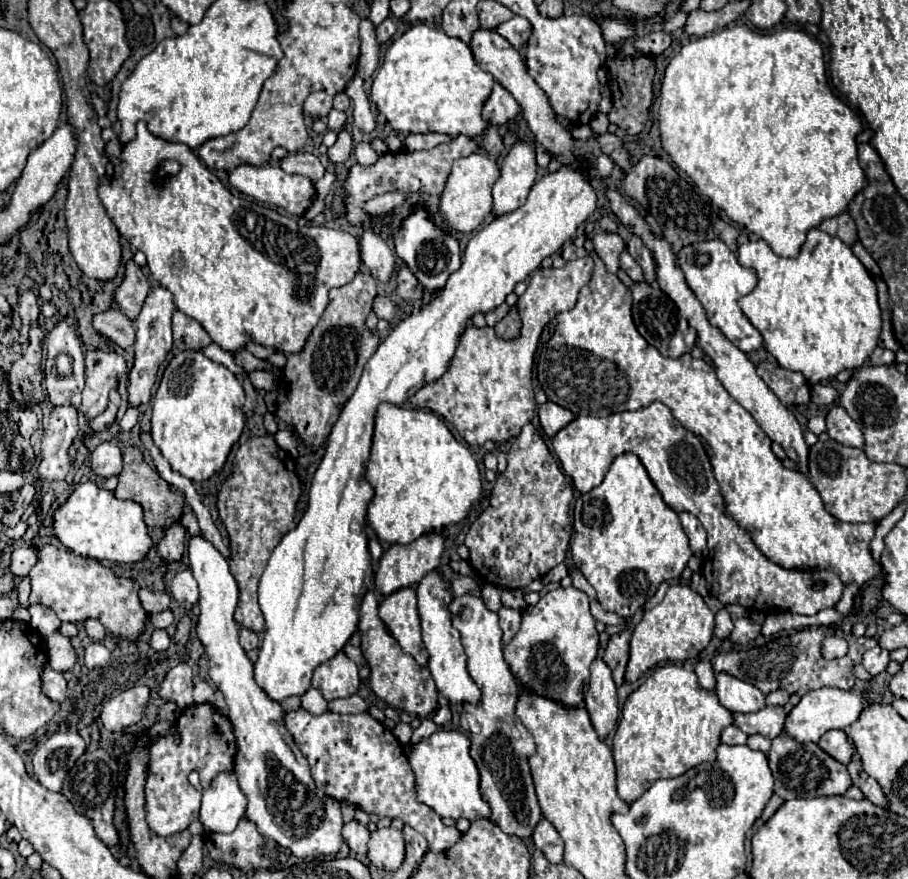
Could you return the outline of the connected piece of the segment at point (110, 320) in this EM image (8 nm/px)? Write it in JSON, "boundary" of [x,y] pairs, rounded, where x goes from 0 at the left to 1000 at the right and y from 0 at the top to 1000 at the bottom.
{"boundary":[[[119,352],[106,358],[104,372],[134,397],[141,397],[150,388],[150,377],[145,372],[145,365],[130,352]]]}

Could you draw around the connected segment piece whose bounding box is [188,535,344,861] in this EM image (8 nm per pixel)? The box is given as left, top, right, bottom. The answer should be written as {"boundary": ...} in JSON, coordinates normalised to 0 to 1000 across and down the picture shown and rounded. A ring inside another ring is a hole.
{"boundary":[[[209,611],[207,615],[207,631],[209,631],[209,650],[214,659],[218,661],[220,668],[220,702],[216,711],[218,727],[222,729],[229,752],[231,752],[231,770],[240,779],[240,784],[247,788],[247,795],[253,807],[253,823],[258,827],[258,838],[260,838],[260,879],[262,879],[262,891],[267,900],[273,907],[273,920],[271,929],[284,939],[284,945],[293,950],[295,954],[302,954],[306,961],[315,964],[322,968],[322,973],[330,977],[352,977],[352,975],[363,975],[374,968],[377,961],[377,927],[374,927],[374,914],[359,902],[346,900],[346,886],[341,882],[341,873],[333,854],[324,848],[322,838],[317,836],[317,829],[313,827],[313,807],[308,800],[297,797],[293,788],[282,779],[278,770],[278,754],[269,738],[262,732],[262,720],[264,713],[258,706],[258,693],[262,688],[262,666],[253,652],[251,638],[244,634],[244,629],[227,613],[227,611]]]}

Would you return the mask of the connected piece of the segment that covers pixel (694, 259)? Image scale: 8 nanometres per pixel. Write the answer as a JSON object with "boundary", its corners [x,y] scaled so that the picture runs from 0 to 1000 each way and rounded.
{"boundary":[[[793,272],[753,281],[747,288],[747,301],[753,308],[758,327],[764,331],[769,342],[775,347],[782,367],[789,370],[815,399],[826,402],[826,399],[837,397],[841,390],[839,381],[813,349],[813,340],[824,336],[833,327],[833,322],[835,322],[833,311],[824,304],[817,304],[811,295],[811,290]]]}

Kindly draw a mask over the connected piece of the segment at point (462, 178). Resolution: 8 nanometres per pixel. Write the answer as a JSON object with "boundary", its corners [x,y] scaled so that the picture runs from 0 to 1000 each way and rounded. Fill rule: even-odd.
{"boundary":[[[520,174],[515,179],[502,181],[491,206],[491,215],[485,224],[485,238],[496,258],[502,263],[522,263],[535,245],[542,240],[542,213],[548,206],[551,190],[535,174]]]}

